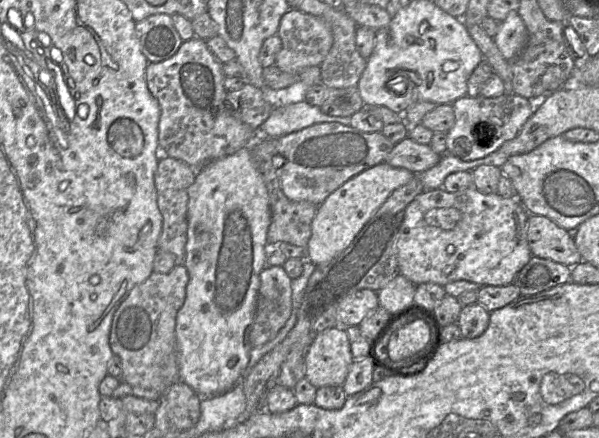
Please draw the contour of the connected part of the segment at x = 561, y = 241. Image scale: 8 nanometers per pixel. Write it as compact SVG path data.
M529 216L527 241L532 256L550 259L571 268L582 261L568 231L545 216Z

